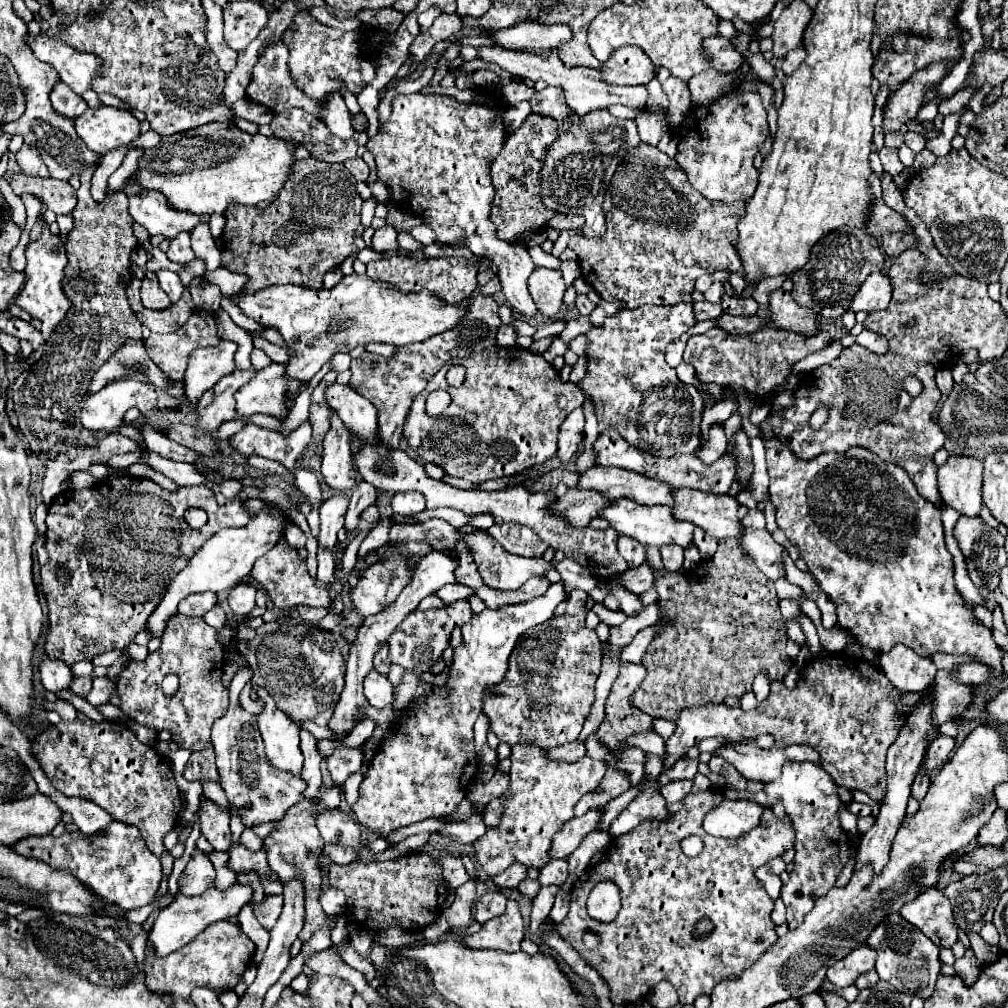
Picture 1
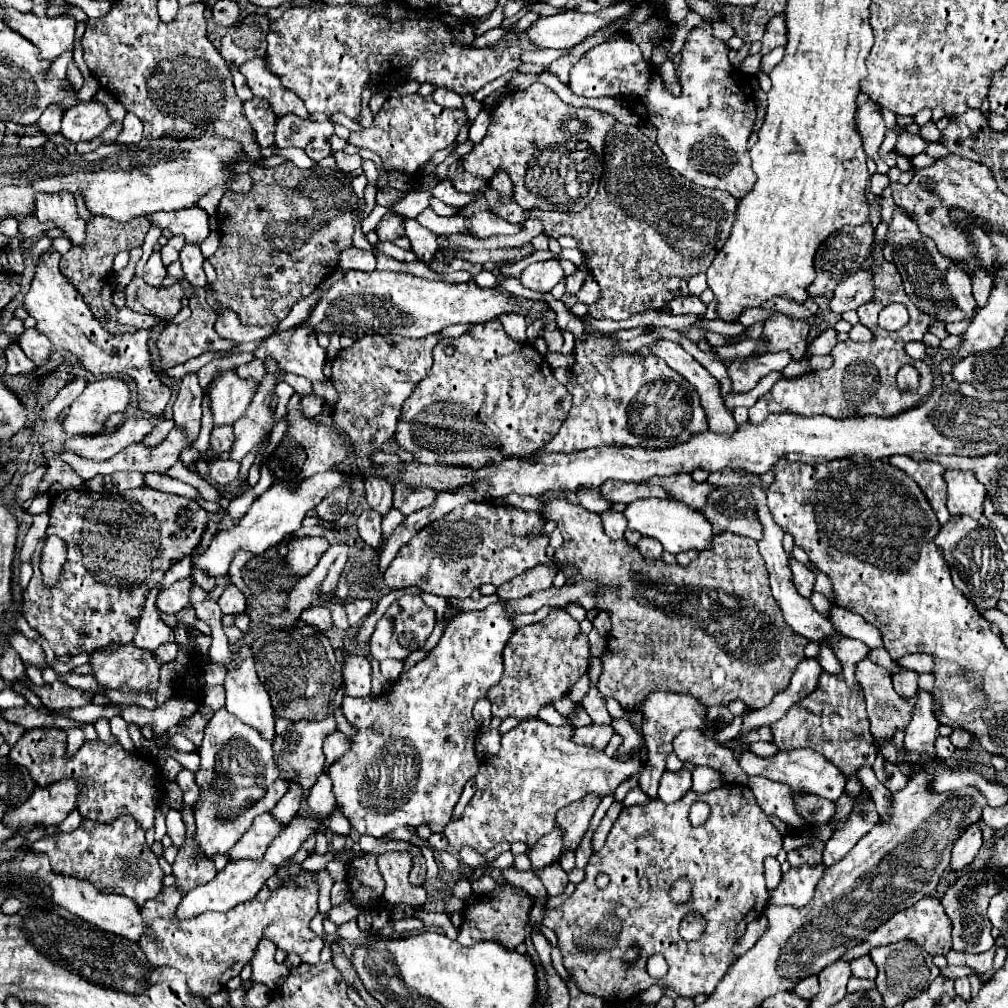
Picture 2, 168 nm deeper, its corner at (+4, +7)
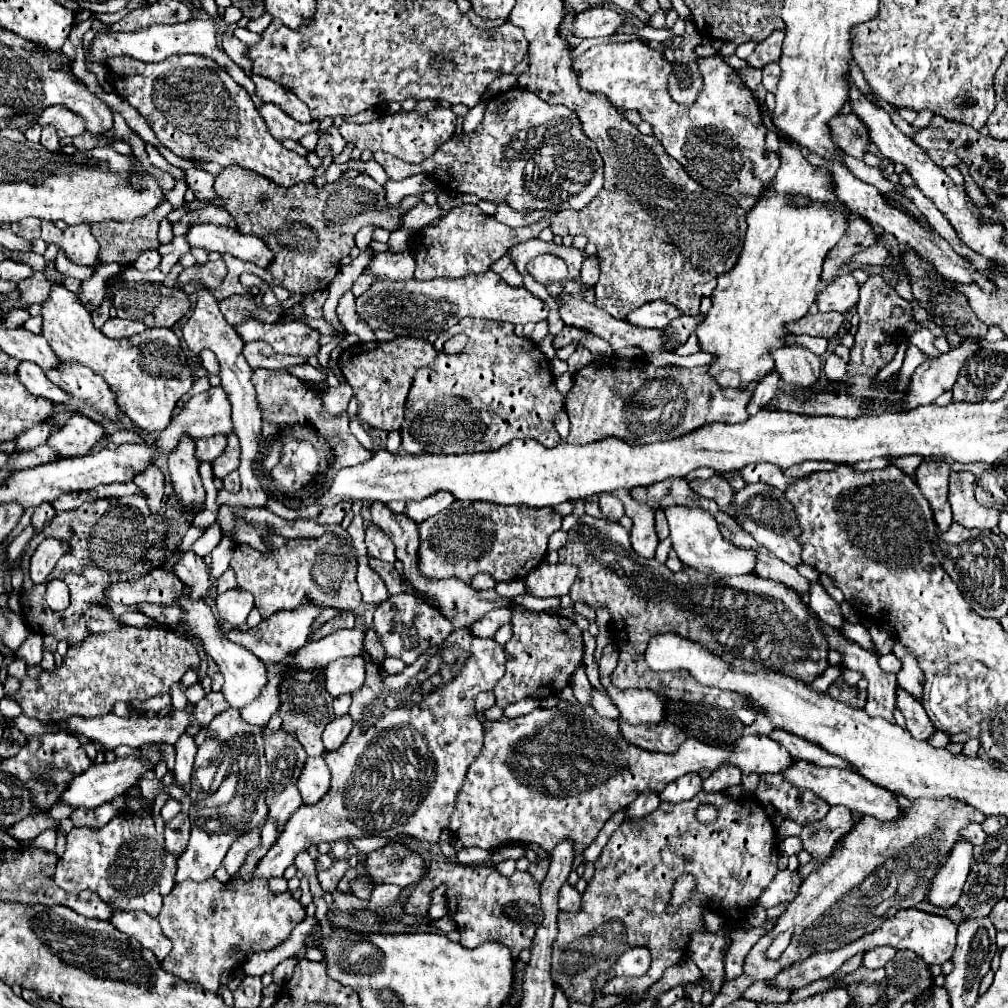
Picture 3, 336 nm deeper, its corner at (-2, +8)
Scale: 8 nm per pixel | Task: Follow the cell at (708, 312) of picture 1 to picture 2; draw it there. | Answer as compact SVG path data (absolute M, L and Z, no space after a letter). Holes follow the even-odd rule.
M687 296L671 300L669 304L665 304L663 310L667 310L667 314L703 314L705 308L707 306L697 296Z

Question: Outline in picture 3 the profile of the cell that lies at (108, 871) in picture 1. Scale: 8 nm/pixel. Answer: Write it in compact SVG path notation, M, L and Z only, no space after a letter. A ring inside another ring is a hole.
M119 813L101 829L71 829L67 849L57 861L55 883L67 893L91 889L111 907L147 911L151 917L157 917L163 897L175 887L175 867L177 861L165 851L163 837L155 831L151 817Z

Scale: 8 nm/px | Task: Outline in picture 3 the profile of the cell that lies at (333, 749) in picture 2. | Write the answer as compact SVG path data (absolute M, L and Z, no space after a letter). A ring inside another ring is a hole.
M345 715L345 717L335 717L335 719L325 727L325 731L323 731L323 745L325 745L325 749L327 749L327 751L339 749L339 747L345 743L345 739L349 737L351 727L353 727L353 721L351 721L349 715Z

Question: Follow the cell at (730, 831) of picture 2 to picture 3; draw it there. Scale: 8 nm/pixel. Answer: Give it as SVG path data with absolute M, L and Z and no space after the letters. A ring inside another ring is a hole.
M699 791L693 799L681 803L663 801L653 813L641 819L625 819L617 831L611 835L609 843L603 847L599 859L595 861L595 875L587 883L585 893L581 895L581 909L575 913L559 911L559 935L553 943L553 981L559 983L569 1001L579 1001L591 1005L595 999L595 977L599 973L609 971L615 961L629 947L645 945L651 951L653 965L643 977L615 977L605 983L601 989L603 995L619 995L619 993L635 993L643 995L653 983L657 983L667 967L679 965L687 957L687 945L695 931L703 929L703 913L705 909L719 909L721 917L729 923L741 923L745 919L745 909L751 907L763 889L773 881L779 859L779 843L777 831L771 823L771 817L765 809L753 801L751 797L731 799L725 793L707 793ZM701 803L713 803L719 809L719 817L715 823L699 823L695 819L695 809ZM681 873L691 873L697 879L697 895L687 901L677 913L667 913L667 903L671 899L671 889L675 879Z

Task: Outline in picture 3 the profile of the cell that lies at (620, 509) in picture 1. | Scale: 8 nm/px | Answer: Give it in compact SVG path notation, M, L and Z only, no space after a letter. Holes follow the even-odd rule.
M667 507L665 517L669 523L669 531L671 531L669 537L673 541L673 549L687 567L693 567L693 569L707 573L707 575L717 573L721 577L723 575L743 575L743 573L753 571L755 551L737 549L733 543L729 543L719 533L715 519L707 511L693 509L693 507Z

